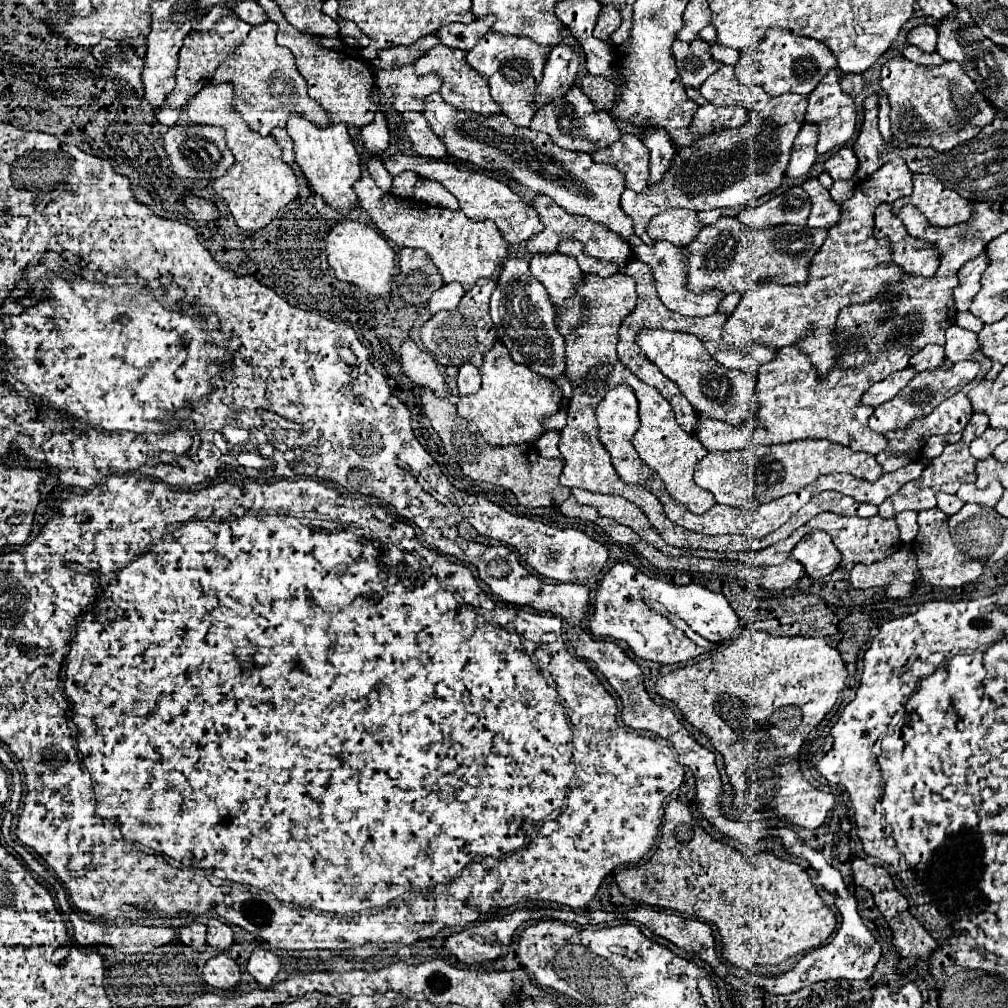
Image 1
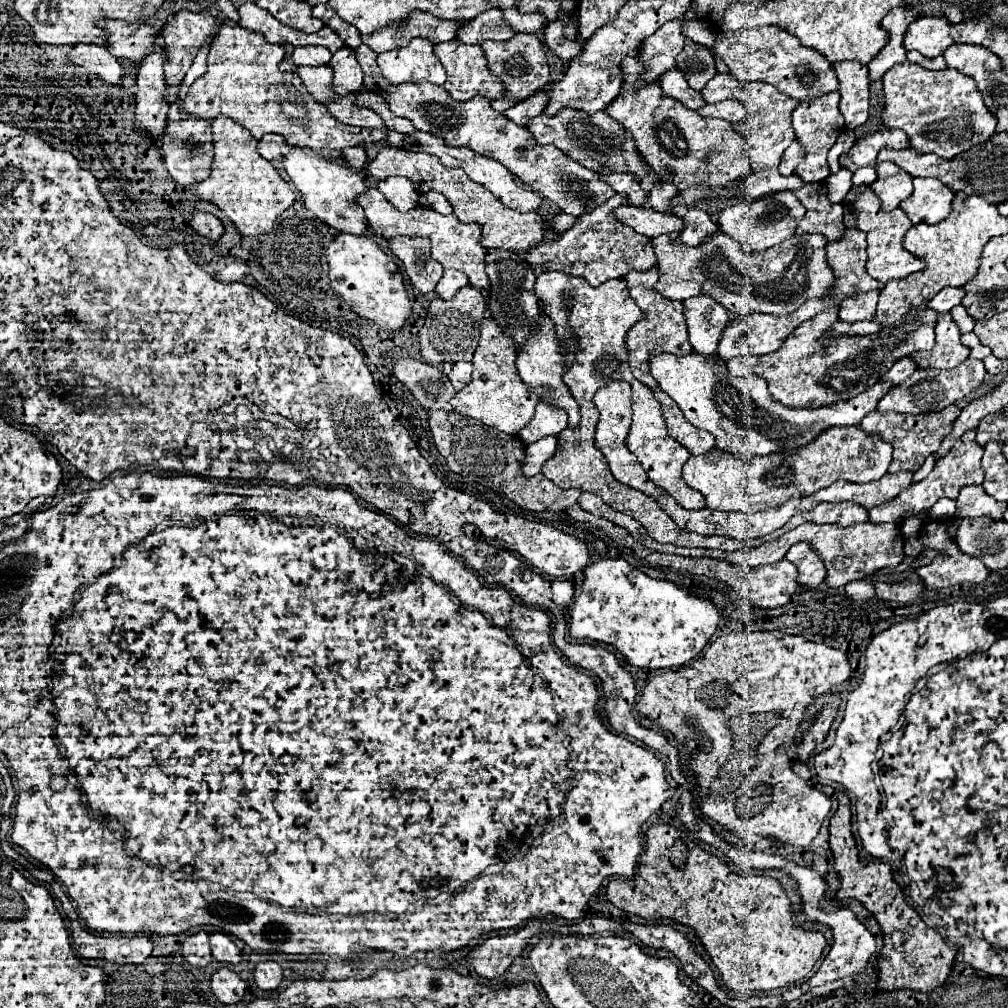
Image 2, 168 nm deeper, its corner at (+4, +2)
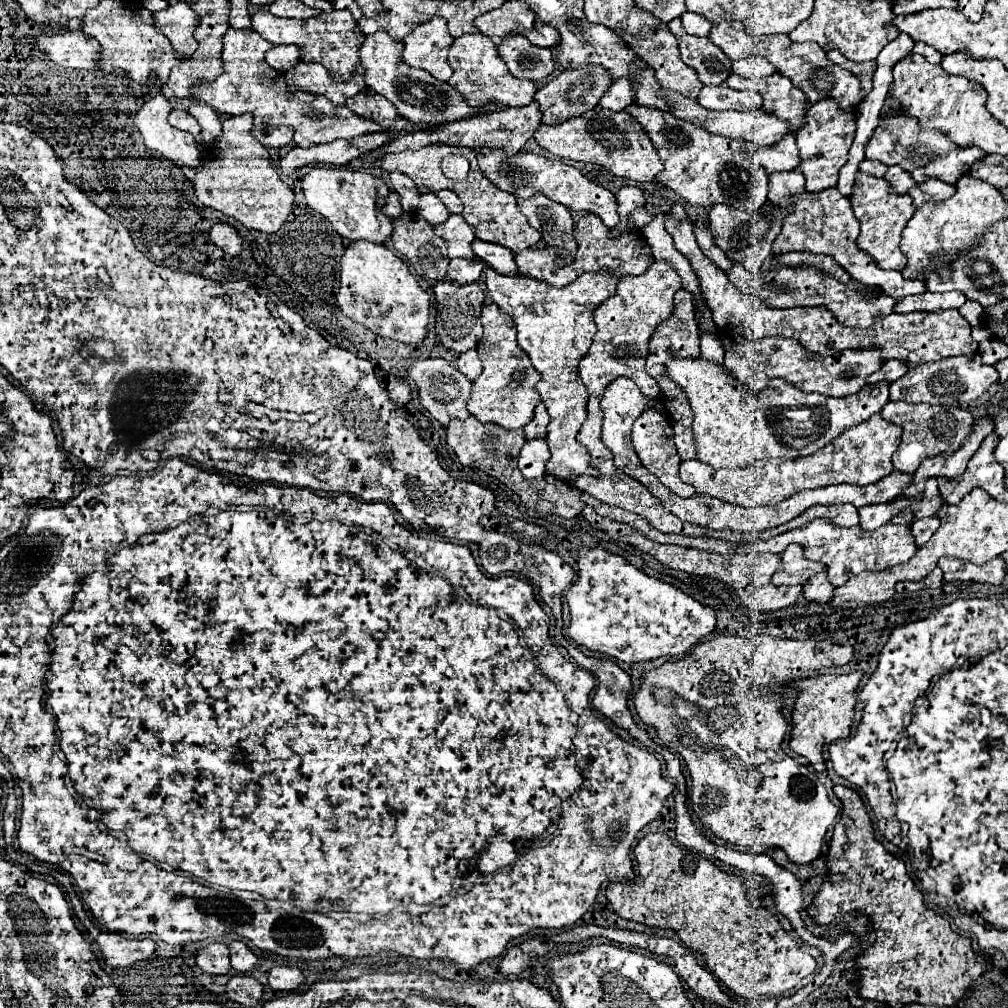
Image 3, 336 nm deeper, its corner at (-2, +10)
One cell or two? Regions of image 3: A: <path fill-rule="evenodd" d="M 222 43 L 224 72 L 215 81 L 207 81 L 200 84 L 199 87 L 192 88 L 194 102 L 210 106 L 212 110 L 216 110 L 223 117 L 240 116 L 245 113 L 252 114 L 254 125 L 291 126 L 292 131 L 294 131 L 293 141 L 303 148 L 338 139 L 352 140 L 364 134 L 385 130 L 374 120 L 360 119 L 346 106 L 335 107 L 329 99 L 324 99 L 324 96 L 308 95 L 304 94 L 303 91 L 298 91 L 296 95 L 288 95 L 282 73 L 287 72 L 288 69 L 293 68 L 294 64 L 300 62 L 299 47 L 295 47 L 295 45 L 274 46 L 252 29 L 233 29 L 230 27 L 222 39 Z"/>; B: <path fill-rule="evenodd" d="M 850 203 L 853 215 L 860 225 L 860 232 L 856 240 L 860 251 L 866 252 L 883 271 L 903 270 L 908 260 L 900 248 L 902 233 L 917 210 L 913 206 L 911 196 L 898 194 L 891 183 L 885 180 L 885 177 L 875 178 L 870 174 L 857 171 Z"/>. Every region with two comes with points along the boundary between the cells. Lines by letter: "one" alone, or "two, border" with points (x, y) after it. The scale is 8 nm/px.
A: two, border (274, 47), (271, 47), (263, 56), (273, 68), (281, 73)
B: one

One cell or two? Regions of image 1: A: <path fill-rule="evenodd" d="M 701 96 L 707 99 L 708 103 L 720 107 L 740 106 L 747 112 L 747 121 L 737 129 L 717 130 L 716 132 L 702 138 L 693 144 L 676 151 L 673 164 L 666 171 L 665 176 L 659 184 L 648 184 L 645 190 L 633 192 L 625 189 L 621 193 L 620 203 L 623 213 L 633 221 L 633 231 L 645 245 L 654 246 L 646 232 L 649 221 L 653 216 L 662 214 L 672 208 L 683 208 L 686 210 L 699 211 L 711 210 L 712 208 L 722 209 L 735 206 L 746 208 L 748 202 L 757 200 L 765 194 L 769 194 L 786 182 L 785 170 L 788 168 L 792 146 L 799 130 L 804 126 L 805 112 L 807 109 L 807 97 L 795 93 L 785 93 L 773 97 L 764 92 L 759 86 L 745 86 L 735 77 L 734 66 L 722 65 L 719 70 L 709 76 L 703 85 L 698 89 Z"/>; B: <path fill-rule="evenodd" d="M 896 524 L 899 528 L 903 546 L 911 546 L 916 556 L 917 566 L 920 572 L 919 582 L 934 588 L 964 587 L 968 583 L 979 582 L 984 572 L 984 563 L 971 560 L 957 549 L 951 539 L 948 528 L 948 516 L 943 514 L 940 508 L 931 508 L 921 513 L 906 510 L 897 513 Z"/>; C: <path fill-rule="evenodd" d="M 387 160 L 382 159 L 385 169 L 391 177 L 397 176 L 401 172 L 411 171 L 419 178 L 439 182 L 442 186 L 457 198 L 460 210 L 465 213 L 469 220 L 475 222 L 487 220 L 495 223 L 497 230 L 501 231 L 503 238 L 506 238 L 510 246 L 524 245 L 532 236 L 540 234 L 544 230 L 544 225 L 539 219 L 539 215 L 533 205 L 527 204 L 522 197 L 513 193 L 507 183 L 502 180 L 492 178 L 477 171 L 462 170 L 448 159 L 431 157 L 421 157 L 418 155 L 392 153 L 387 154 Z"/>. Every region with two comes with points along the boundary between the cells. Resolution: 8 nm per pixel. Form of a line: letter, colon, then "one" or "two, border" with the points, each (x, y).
A: one
B: two, border (918, 513), (917, 532), (911, 545)
C: one

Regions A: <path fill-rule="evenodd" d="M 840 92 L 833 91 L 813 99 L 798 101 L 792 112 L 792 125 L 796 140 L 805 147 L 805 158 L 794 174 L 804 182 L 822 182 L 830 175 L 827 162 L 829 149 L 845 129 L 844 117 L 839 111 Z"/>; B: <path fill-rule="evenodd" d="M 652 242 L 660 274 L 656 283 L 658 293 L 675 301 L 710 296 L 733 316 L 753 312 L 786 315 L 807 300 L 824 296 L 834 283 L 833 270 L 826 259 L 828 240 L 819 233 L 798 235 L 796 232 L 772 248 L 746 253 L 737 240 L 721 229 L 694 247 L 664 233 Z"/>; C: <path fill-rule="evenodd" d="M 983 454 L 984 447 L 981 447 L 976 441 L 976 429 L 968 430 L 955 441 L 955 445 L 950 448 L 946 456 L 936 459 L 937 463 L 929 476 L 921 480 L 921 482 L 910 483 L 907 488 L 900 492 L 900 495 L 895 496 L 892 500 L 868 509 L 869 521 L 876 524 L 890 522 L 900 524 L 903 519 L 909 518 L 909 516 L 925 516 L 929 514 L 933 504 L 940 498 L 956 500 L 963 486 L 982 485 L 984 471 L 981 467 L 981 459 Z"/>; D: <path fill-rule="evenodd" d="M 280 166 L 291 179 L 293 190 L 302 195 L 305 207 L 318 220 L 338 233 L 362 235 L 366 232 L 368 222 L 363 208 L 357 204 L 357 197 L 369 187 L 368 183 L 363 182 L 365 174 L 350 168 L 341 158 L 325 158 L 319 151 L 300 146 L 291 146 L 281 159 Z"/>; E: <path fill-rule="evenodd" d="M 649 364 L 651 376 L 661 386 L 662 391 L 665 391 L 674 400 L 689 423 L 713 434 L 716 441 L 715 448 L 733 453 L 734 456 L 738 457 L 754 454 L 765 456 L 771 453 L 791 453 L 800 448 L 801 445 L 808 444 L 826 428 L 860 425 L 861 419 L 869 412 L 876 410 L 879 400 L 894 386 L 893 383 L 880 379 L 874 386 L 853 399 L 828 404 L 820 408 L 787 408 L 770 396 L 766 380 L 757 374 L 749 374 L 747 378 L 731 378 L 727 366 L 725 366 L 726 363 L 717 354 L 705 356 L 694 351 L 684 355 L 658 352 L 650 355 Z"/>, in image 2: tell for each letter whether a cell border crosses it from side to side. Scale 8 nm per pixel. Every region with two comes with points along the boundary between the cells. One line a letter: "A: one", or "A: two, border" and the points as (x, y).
A: one
B: one
C: one
D: one
E: one

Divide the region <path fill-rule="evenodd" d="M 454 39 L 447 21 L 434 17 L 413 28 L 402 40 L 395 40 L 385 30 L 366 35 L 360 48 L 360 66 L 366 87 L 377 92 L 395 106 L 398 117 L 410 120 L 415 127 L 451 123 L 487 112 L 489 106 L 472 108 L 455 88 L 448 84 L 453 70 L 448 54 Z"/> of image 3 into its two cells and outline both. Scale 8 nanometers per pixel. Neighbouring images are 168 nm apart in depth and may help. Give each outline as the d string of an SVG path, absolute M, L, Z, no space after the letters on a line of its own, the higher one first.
M442 17L431 18L415 26L404 38L401 50L403 62L429 72L439 82L448 82L453 75L448 61L453 42L447 21Z
M385 30L366 35L360 48L360 66L364 71L366 87L377 92L395 106L398 117L410 120L415 127L432 126L451 123L476 114L487 112L489 106L472 108L463 96L448 82L439 82L429 72L409 66L403 62L401 50L404 41L395 40Z

